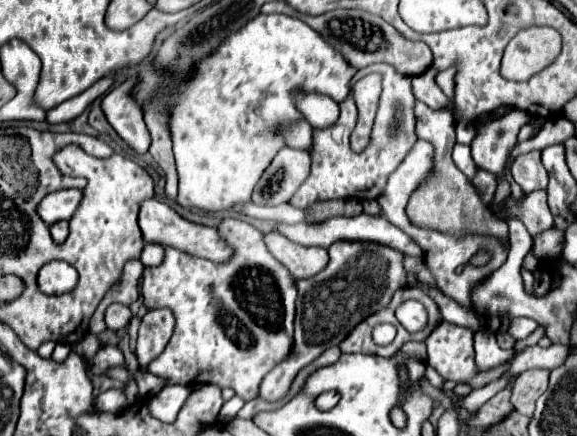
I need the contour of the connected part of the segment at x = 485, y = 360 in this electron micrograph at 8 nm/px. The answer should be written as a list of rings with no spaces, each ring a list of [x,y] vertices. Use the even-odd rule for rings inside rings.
[[[479,330],[475,334],[475,354],[477,354],[475,356],[477,368],[479,370],[487,370],[487,368],[493,368],[493,366],[509,362],[511,358],[515,358],[517,352],[515,352],[515,348],[511,348],[511,350],[499,348],[493,332]]]

